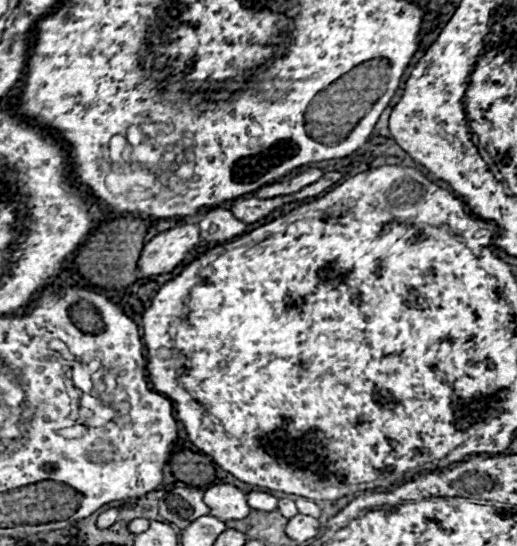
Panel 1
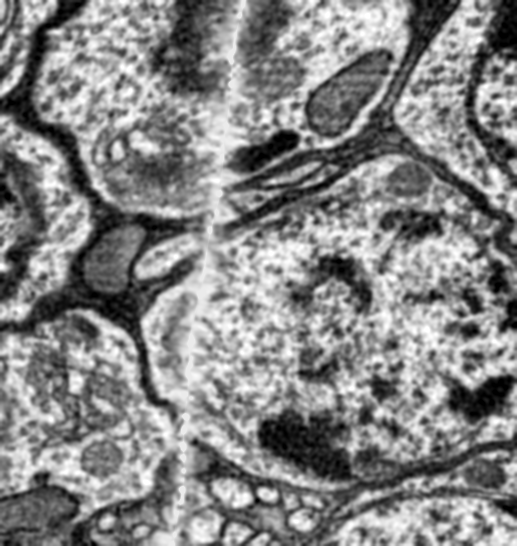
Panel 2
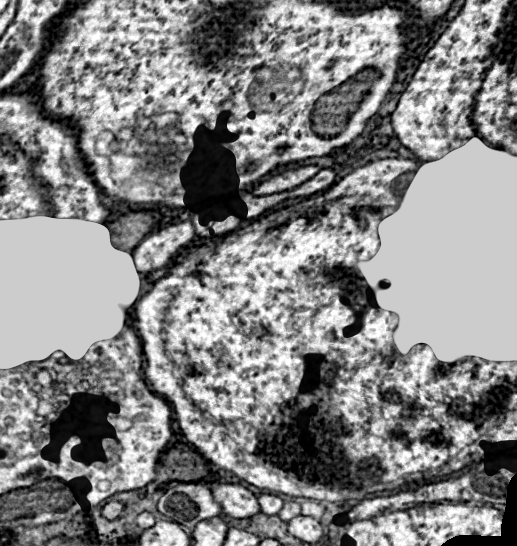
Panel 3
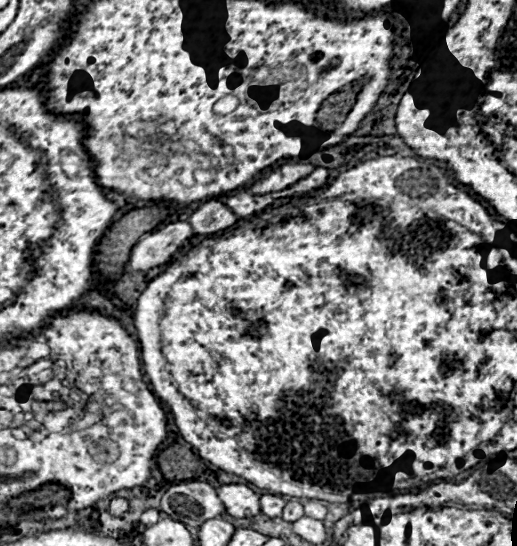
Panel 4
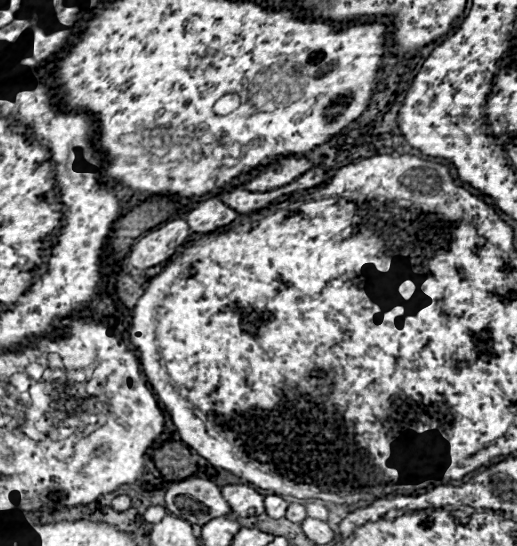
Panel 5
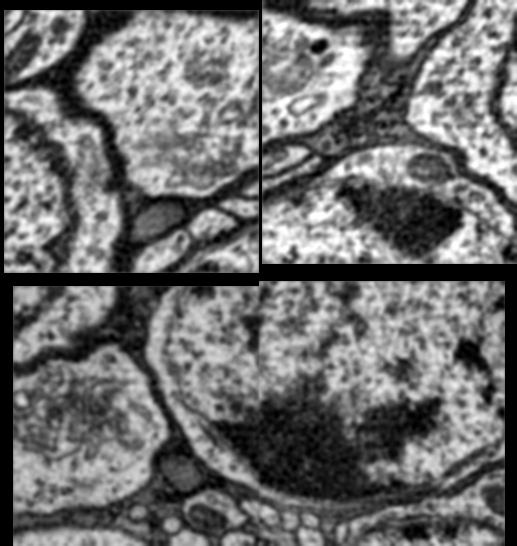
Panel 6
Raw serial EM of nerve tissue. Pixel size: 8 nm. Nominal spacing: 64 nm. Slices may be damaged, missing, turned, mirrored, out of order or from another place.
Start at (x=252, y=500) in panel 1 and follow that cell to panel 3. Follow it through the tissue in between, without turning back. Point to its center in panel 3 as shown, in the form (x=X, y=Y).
(x=271, y=505)

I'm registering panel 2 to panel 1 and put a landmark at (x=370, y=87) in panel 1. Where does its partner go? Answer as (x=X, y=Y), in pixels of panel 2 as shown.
(x=371, y=79)

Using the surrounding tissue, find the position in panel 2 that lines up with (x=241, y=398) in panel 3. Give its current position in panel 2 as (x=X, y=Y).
(x=242, y=390)

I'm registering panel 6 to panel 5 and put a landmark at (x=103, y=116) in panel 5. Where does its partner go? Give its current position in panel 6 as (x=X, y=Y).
(x=107, y=125)

